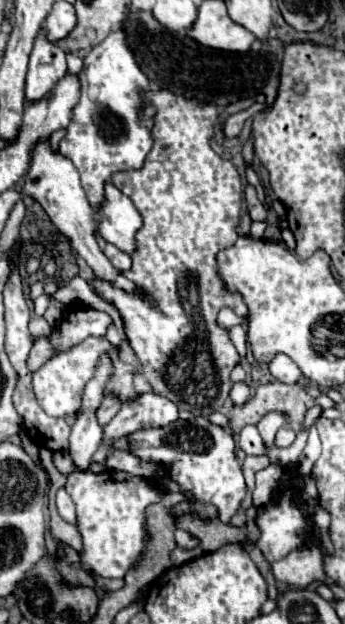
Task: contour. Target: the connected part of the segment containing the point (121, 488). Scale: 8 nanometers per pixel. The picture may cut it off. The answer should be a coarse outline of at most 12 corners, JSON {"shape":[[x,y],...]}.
{"shape":[[72,473],[80,567],[124,577],[160,493],[132,475]]}

